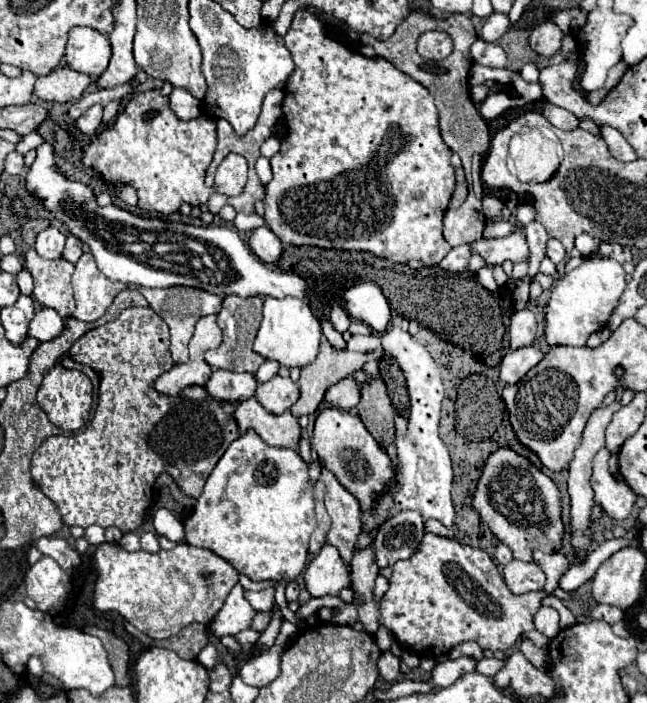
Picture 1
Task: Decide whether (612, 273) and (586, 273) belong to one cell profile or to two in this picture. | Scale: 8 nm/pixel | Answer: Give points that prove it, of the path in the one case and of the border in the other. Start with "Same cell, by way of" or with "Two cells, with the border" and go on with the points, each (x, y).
Same cell, by way of (599, 273)

